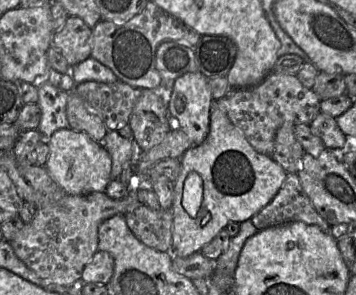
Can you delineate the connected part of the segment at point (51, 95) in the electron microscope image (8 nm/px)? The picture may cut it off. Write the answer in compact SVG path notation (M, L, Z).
M43 79L32 84L38 88L37 104L41 111L37 129L43 139L48 140L57 130L69 127L66 116L69 93L54 87Z

